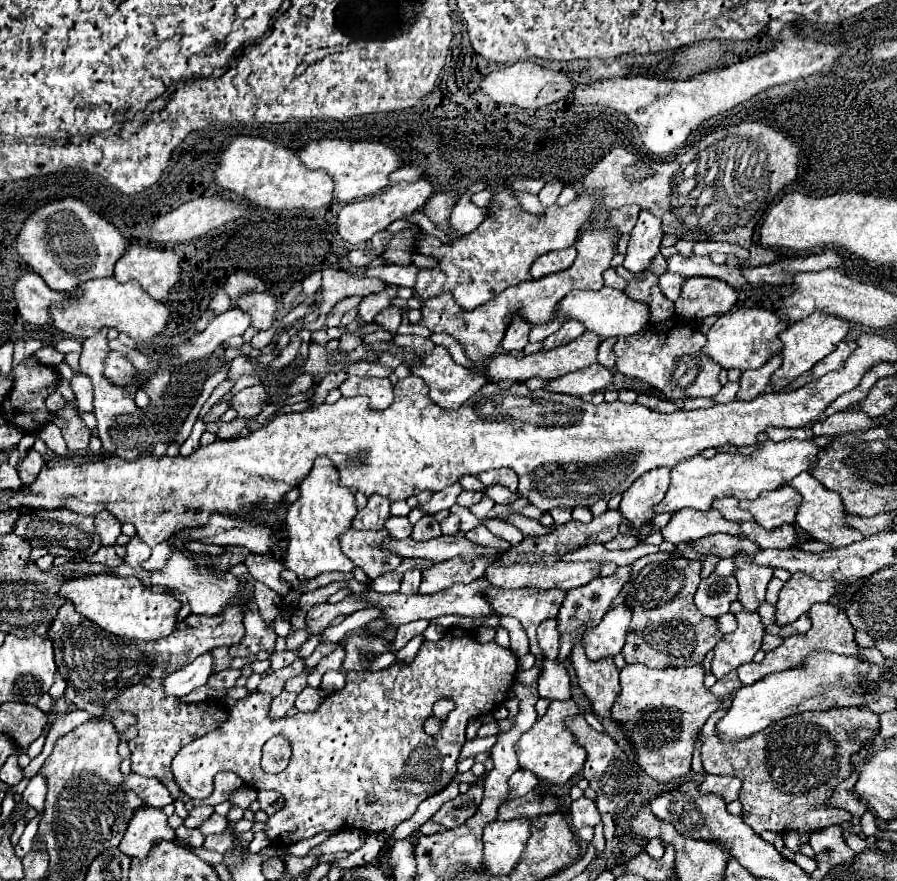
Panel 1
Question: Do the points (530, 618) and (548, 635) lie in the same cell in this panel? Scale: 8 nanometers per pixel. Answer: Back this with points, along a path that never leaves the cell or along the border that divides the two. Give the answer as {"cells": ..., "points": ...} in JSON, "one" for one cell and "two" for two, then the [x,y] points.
{"cells":"two","points":[[544,658],[543,651],[539,647],[539,641],[536,640],[536,632],[539,625],[543,624],[543,621],[556,618]]}

